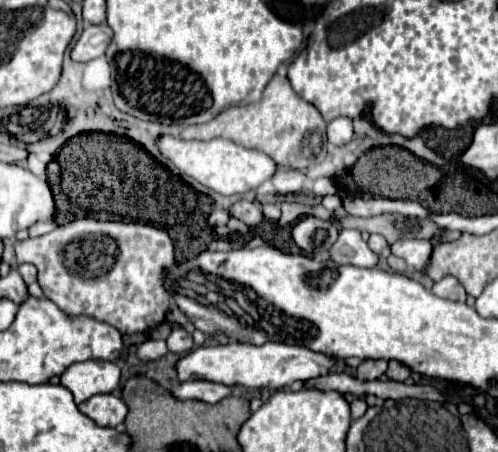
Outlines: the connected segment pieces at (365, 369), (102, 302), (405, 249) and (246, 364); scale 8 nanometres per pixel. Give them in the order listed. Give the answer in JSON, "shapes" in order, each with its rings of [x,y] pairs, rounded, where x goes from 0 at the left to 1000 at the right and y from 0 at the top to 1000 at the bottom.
{"shapes":[[[[737,794],[733,803],[721,808],[717,816],[717,838],[725,843],[753,843],[753,838],[765,838],[777,821],[777,799],[773,794]]],[[[151,485],[94,520],[50,529],[30,538],[34,577],[66,582],[78,600],[78,631],[86,653],[102,662],[131,697],[159,701],[175,697],[195,710],[219,715],[243,737],[303,732],[327,715],[339,684],[339,653],[327,639],[331,595],[351,582],[347,533],[335,511],[299,493],[247,493],[247,489],[191,489]]],[[[841,529],[797,533],[785,542],[785,560],[813,573],[825,600],[845,600],[861,577],[865,555],[869,555],[869,542],[861,533],[841,533]]],[[[460,759],[432,768],[396,768],[376,781],[359,803],[359,843],[412,838],[444,852],[488,852],[496,861],[568,861],[588,843],[620,843],[633,834],[657,830],[673,812],[673,790],[612,772],[608,763],[572,763],[572,759],[532,759],[532,763],[496,763],[496,759]]]]}

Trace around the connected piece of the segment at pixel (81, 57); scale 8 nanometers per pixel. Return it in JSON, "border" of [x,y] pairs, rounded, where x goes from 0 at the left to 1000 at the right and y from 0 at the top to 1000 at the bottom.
{"border":[[[215,51],[175,55],[143,113],[143,131],[147,135],[183,135],[191,126],[203,126],[211,117],[211,108],[219,104],[223,86],[227,86],[227,69],[219,64]]]}

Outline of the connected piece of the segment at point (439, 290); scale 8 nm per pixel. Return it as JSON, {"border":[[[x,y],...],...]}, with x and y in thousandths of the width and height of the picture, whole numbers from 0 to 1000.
{"border":[[[890,613],[886,622],[878,622],[865,639],[878,657],[890,657],[890,662],[906,662],[906,666],[922,666],[922,670],[934,670],[934,639],[930,631],[914,617],[914,613]]]}

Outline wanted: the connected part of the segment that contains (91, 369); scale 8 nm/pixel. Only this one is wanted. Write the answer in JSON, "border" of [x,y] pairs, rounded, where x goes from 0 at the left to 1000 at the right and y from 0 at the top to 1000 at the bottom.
{"border":[[[167,799],[147,803],[127,830],[122,852],[147,869],[151,892],[175,887],[195,869],[223,869],[243,838],[243,816],[223,799]]]}

